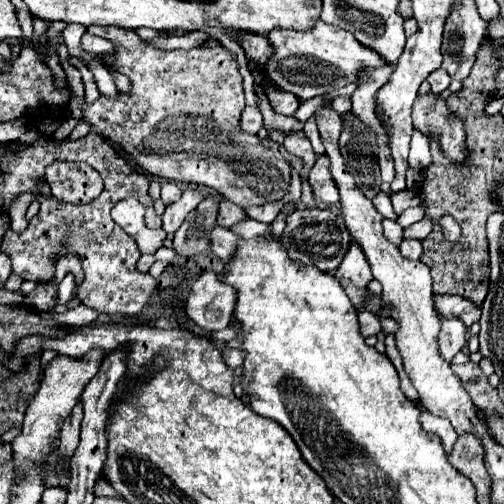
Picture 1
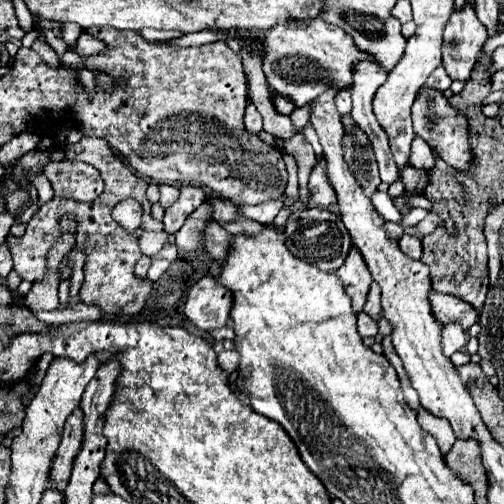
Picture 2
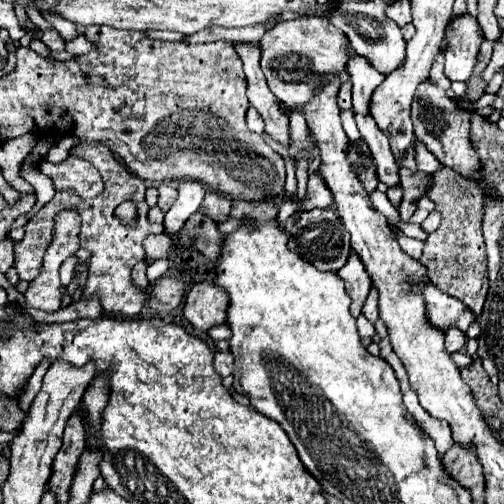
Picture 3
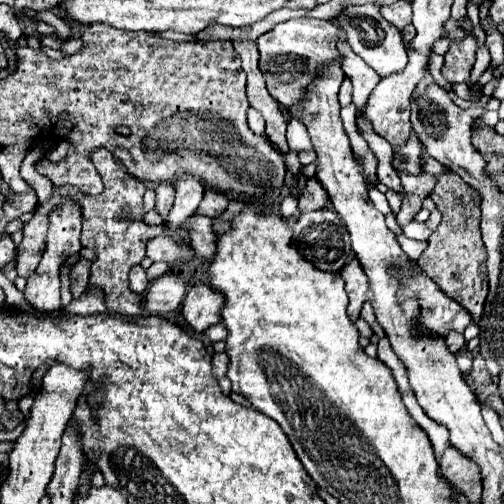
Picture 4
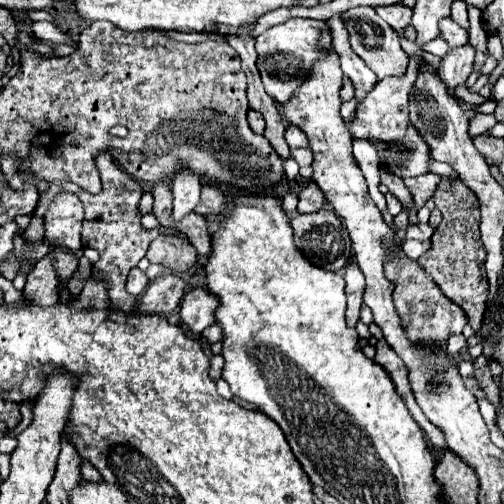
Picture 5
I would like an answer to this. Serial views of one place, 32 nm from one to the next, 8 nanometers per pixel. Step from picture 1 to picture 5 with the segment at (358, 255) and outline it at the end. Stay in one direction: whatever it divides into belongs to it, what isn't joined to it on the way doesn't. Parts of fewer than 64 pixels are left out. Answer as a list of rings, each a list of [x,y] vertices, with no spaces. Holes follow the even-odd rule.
[[[356,264],[346,266],[346,270],[344,270],[344,280],[346,280],[346,296],[348,296],[348,310],[346,310],[348,324],[356,326],[356,322],[360,320],[360,308],[362,308],[362,304],[364,304],[366,280],[364,280],[362,270],[360,270]]]

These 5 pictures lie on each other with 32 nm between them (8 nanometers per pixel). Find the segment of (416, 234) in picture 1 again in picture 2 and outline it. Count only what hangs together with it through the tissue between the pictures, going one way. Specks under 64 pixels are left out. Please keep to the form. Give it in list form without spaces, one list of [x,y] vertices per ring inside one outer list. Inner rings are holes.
[[[428,214],[428,216],[426,216],[422,222],[418,222],[414,228],[416,228],[416,232],[418,232],[418,234],[428,236],[428,234],[438,226],[438,224],[440,224],[440,218],[438,218],[438,216],[430,216],[430,214]]]

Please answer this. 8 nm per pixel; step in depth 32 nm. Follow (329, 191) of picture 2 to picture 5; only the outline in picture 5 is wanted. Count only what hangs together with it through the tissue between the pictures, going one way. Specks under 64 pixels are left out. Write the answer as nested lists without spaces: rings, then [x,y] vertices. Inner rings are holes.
[[[308,182],[308,186],[298,194],[300,202],[298,202],[298,212],[300,214],[308,214],[308,212],[316,212],[324,206],[326,198],[324,192],[320,192],[320,188],[316,186],[316,182]]]

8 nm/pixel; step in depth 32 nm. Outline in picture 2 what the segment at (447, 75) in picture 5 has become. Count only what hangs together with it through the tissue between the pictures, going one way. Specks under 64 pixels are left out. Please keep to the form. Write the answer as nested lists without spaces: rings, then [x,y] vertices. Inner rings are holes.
[[[466,2],[464,8],[452,12],[442,44],[442,66],[452,80],[468,80],[486,40],[486,26],[478,20],[474,6]]]

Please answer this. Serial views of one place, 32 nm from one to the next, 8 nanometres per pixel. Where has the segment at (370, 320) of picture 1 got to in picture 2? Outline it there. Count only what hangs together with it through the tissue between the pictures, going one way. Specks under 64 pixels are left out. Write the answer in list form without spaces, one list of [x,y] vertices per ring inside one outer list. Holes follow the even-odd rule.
[[[364,310],[358,314],[358,332],[362,336],[376,336],[378,334],[378,322],[372,320]]]

